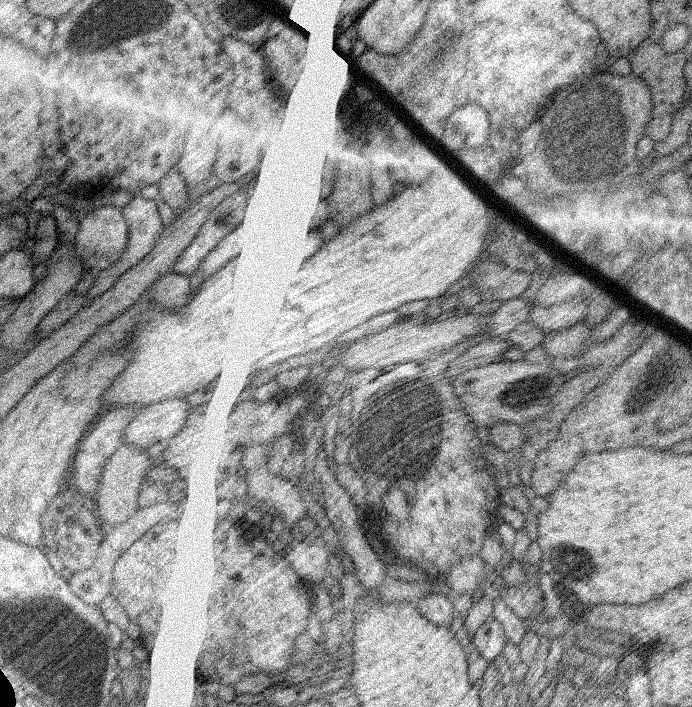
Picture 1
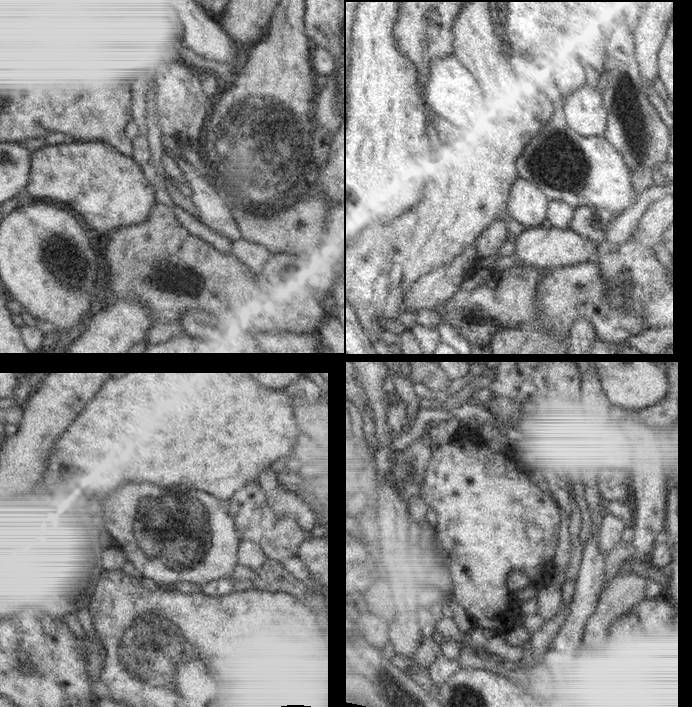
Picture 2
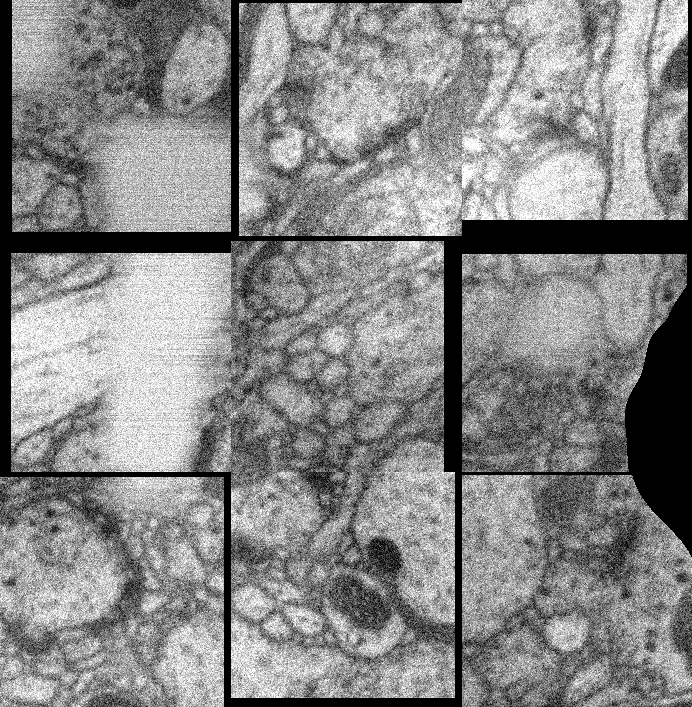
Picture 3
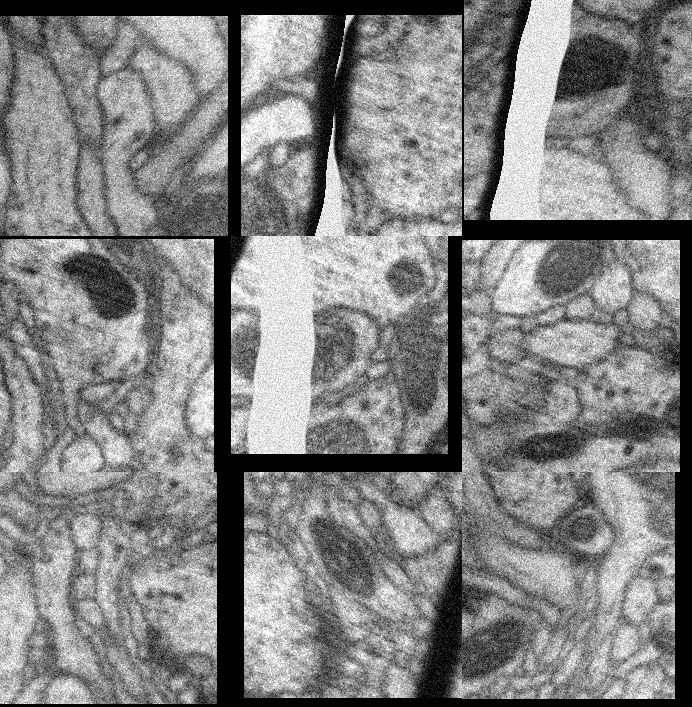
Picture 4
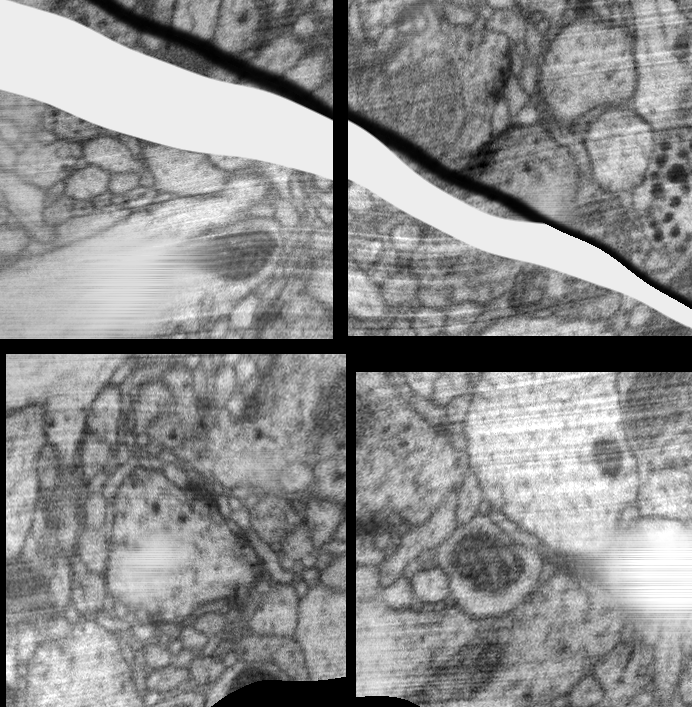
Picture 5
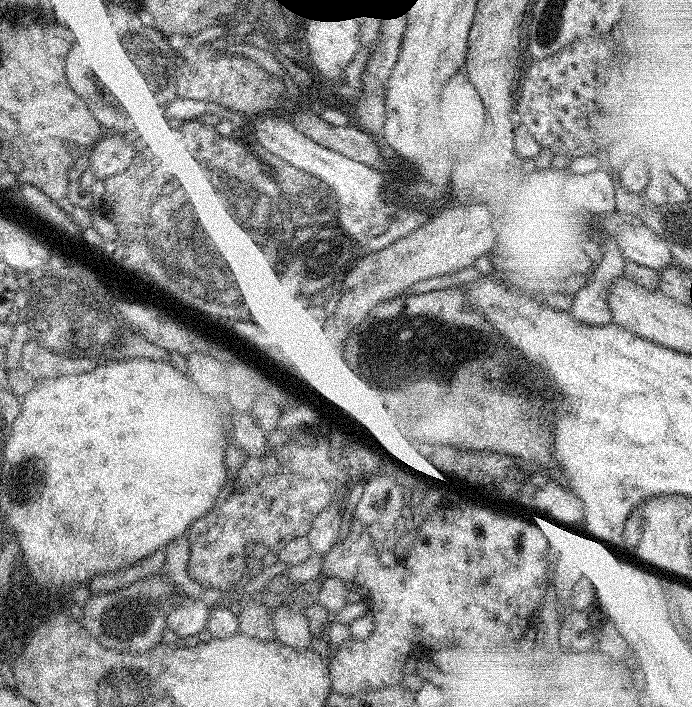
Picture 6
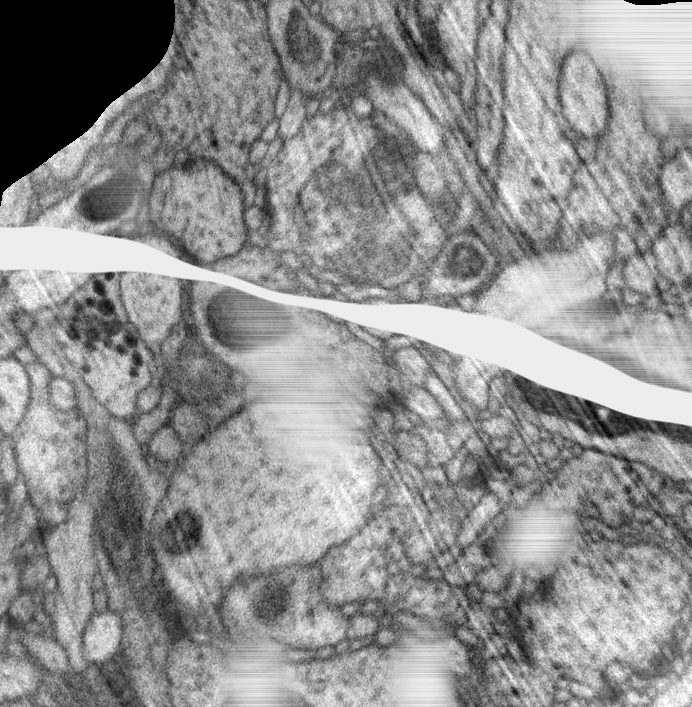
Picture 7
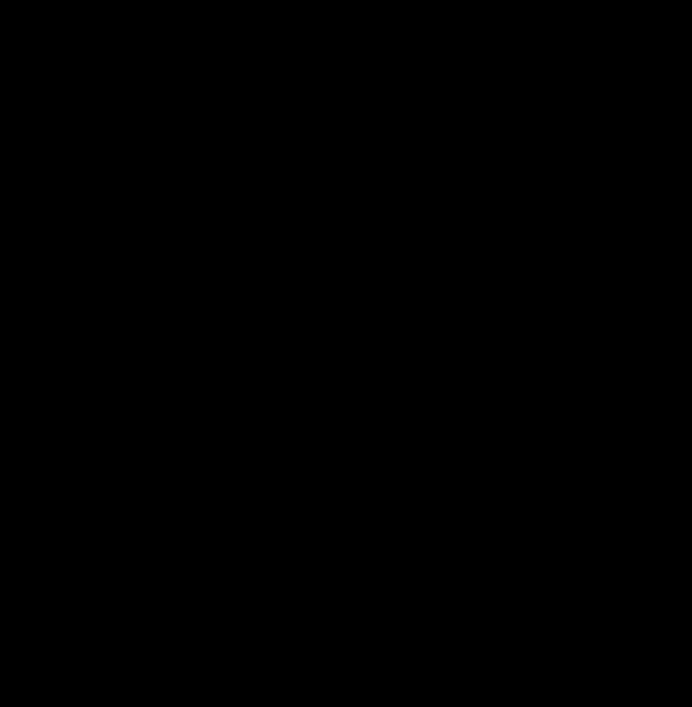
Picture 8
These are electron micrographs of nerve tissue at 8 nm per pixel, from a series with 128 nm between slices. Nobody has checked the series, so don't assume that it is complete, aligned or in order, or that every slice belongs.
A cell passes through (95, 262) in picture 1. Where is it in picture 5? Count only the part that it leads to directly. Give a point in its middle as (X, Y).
(42, 165)

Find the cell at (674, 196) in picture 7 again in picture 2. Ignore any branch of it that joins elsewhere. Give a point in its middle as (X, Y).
(569, 72)

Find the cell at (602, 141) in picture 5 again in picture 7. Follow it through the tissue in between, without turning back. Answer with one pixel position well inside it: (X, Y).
(155, 295)

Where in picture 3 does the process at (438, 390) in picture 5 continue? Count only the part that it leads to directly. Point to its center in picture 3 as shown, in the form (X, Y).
(334, 445)

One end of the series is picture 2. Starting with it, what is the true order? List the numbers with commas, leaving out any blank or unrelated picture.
2, 4, 7, 6, 5, 3, 1

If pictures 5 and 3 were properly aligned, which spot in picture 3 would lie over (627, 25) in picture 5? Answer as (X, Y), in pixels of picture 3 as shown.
(601, 176)

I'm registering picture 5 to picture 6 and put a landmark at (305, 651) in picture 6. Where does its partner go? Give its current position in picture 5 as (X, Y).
(323, 605)

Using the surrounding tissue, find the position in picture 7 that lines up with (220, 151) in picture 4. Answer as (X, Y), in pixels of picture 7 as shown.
(390, 92)

